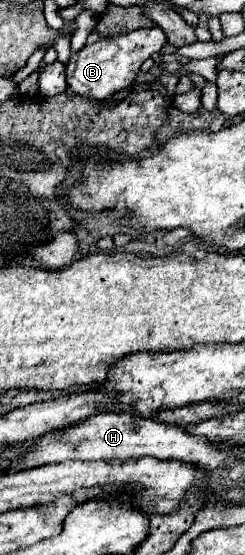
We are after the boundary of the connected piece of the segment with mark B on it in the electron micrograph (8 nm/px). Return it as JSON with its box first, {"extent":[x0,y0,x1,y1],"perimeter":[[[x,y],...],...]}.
{"extent":[66,28,166,100],"perimeter":[[[158,28],[150,30],[134,30],[124,36],[114,38],[100,38],[94,44],[86,44],[80,52],[72,54],[66,68],[68,68],[68,86],[74,94],[86,96],[92,100],[106,100],[112,94],[128,88],[134,84],[140,66],[148,60],[154,52],[160,52],[166,44],[166,36]]]}

